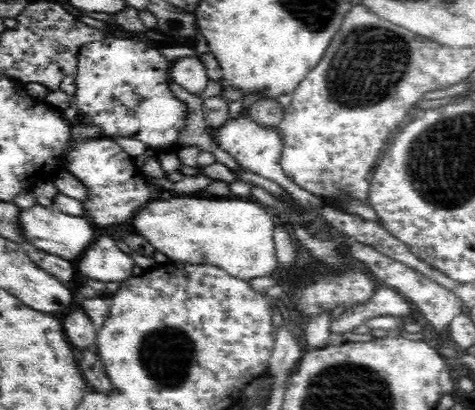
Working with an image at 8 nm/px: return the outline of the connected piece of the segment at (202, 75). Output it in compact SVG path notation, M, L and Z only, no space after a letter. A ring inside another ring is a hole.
M186 57L177 60L172 68L168 68L175 84L194 94L200 94L209 85L209 76L205 64L199 58Z

